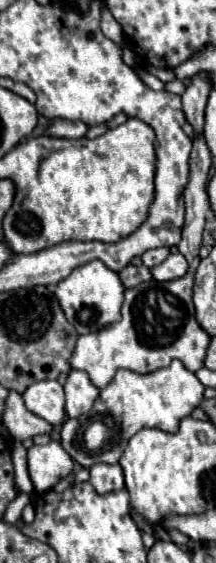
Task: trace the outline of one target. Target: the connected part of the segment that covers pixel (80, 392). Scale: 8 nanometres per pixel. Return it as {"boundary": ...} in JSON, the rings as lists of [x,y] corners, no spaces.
{"boundary":[[[71,370],[65,382],[65,412],[69,418],[77,418],[93,408],[95,398],[99,396],[99,388],[95,388],[89,376],[81,370]]]}

